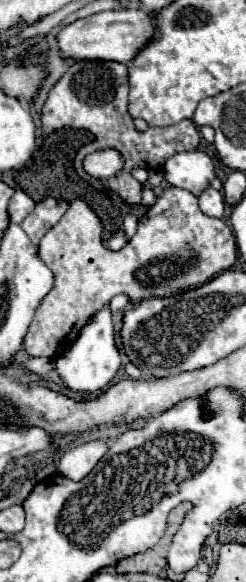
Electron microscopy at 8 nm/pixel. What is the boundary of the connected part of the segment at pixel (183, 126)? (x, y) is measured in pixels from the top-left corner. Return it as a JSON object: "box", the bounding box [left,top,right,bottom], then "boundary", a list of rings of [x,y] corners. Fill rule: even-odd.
{"box":[40,61,200,205],"boundary":[[[78,61],[74,63],[50,89],[46,103],[40,113],[40,121],[44,129],[86,129],[96,139],[78,151],[74,159],[74,168],[77,175],[89,183],[96,190],[109,190],[118,193],[126,203],[138,205],[142,199],[142,187],[134,177],[130,177],[132,167],[144,169],[158,169],[166,163],[172,155],[180,151],[194,151],[200,143],[200,133],[190,119],[184,119],[170,127],[148,127],[144,133],[138,131],[132,123],[128,113],[128,81],[126,81],[128,67],[114,61]],[[101,149],[116,149],[124,157],[122,171],[113,178],[96,180],[90,177],[82,167],[83,159],[87,154]]]}

